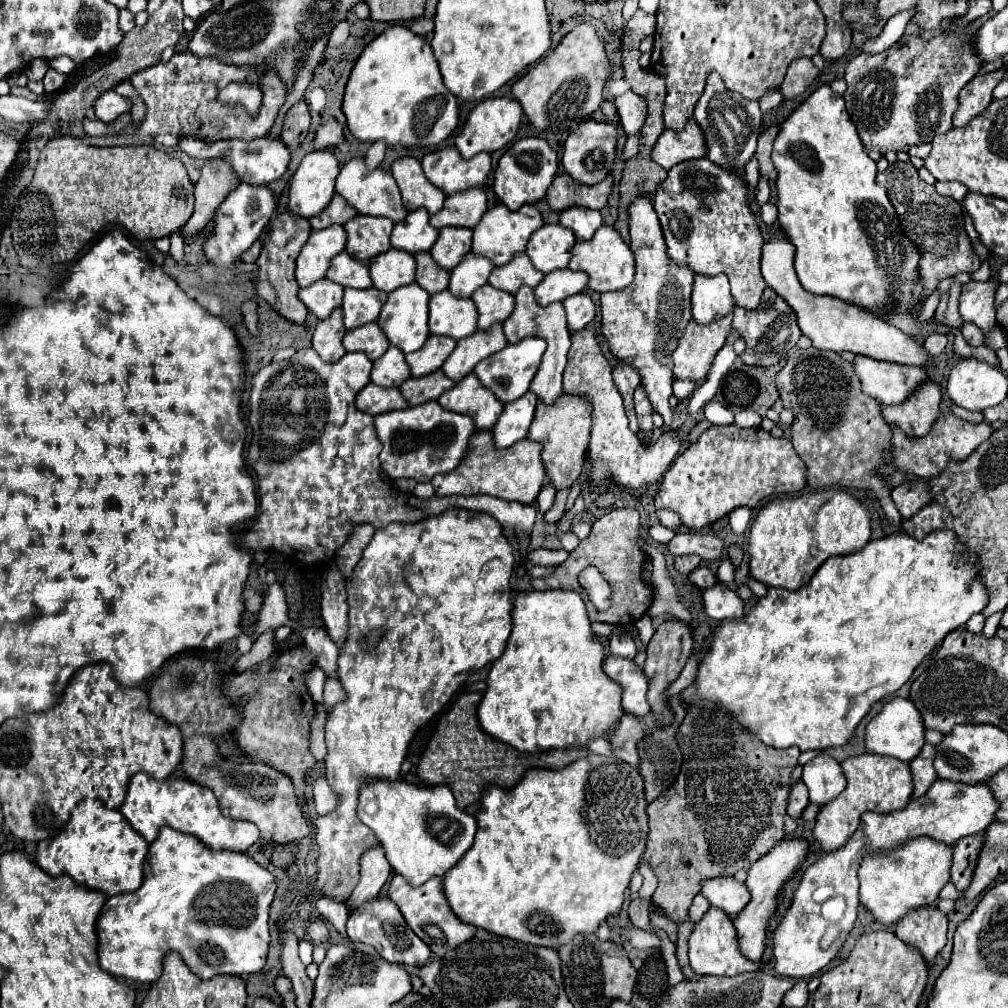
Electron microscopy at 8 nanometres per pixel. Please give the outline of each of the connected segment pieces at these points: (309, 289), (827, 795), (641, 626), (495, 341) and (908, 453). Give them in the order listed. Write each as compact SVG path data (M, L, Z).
M322 278L318 282L314 282L312 286L306 286L300 290L298 298L304 302L304 306L316 314L320 320L322 318L328 318L332 314L334 308L342 306L342 286L328 280L328 278Z
M824 752L804 764L802 782L808 786L810 802L822 806L834 800L846 788L846 776L840 762Z
M646 612L642 618L638 618L636 620L636 628L638 628L638 636L640 636L640 640L642 640L642 644L646 646L648 642L650 642L650 638L652 638L652 634L654 634L654 626L652 626L652 618L650 618L650 614Z
M494 324L488 330L478 330L476 334L464 340L458 340L458 346L448 356L442 370L444 374L448 374L448 378L458 382L466 374L470 374L480 360L500 352L500 348L506 348L506 346L508 346L508 340L502 332L502 324Z
M940 414L938 420L934 422L932 430L928 436L924 438L908 438L904 436L896 426L892 426L892 460L890 464L896 466L898 470L910 472L914 476L920 478L934 478L938 476L944 466L954 458L954 460L964 460L966 456L970 456L972 450L976 450L984 440L988 440L994 432L994 428L988 422L980 422L980 424L972 424L972 422L962 422L960 418L956 418L954 414Z

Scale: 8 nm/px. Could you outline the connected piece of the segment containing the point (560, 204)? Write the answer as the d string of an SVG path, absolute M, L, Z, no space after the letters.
M562 172L554 178L548 188L546 202L554 212L562 212L568 206L586 206L592 210L602 210L608 204L608 196L612 190L612 176L604 178L600 184L586 186L576 182L570 174Z

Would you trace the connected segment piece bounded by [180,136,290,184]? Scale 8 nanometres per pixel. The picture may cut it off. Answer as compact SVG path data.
M182 136L180 138L180 148L188 154L188 156L194 156L194 158L204 158L204 160L210 160L210 158L216 158L224 152L224 156L228 156L228 160L232 162L236 174L240 176L242 182L248 182L248 184L270 184L274 180L278 180L288 164L290 164L290 150L286 148L284 142L280 142L280 138L254 138L250 142L246 140L232 139L232 140L216 140L216 142L200 142L196 138L188 138L188 136Z

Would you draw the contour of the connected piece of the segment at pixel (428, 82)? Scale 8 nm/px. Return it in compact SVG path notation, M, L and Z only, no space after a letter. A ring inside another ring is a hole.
M398 24L386 28L360 54L346 86L342 110L348 120L348 130L360 142L384 140L388 146L436 146L456 130L460 120L458 100L442 82L432 46L410 28Z

